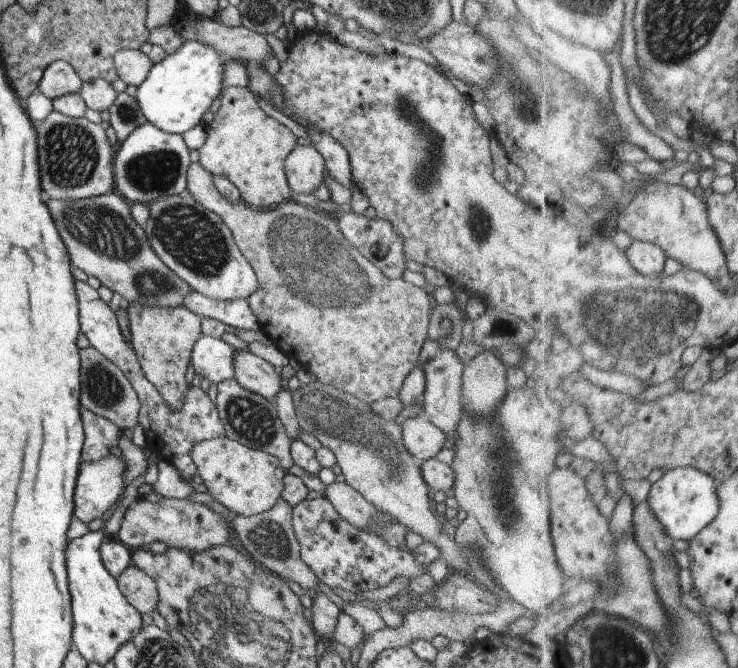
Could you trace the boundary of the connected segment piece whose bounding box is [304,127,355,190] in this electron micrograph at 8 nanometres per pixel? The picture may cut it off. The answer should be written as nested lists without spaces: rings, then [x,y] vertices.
[[[304,128],[311,136],[311,145],[317,149],[323,159],[325,175],[329,176],[331,180],[335,180],[337,184],[341,184],[343,188],[351,190],[355,184],[351,176],[348,156],[343,147],[317,129]]]

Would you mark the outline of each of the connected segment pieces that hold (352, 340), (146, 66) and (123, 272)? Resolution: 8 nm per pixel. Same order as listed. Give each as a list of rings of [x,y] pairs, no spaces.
[[[191,161],[188,164],[186,189],[203,208],[216,214],[225,223],[225,226],[231,231],[239,252],[243,255],[243,258],[246,258],[247,266],[251,266],[254,270],[258,285],[255,292],[252,292],[246,298],[246,301],[257,319],[260,330],[273,342],[275,348],[284,352],[294,366],[302,367],[307,372],[313,373],[316,376],[316,380],[320,383],[335,387],[337,390],[343,391],[367,405],[385,397],[397,396],[404,378],[411,372],[413,367],[418,366],[420,348],[428,334],[428,318],[433,302],[422,287],[411,285],[411,283],[405,282],[403,279],[388,279],[372,262],[363,258],[363,255],[359,254],[359,251],[355,250],[354,246],[348,244],[338,229],[337,218],[323,211],[318,211],[307,205],[300,205],[290,198],[269,209],[251,209],[243,202],[230,203],[218,193],[212,181],[212,174],[207,172],[198,161]]]
[[[139,49],[118,50],[112,58],[112,63],[119,80],[135,87],[145,80],[152,65],[149,57]]]
[[[112,190],[107,194],[87,197],[79,202],[47,200],[45,206],[55,222],[55,228],[59,230],[59,236],[69,254],[69,262],[75,268],[80,268],[87,277],[95,276],[101,285],[119,294],[122,297],[122,305],[128,302],[138,302],[139,306],[176,307],[182,304],[182,298],[191,291],[187,284],[177,278],[175,273],[169,270],[151,250],[143,229],[131,218],[130,207],[117,192]]]

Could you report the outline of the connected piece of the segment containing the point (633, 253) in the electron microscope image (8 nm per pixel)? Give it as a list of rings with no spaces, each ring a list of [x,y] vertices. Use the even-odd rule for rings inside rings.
[[[633,240],[626,253],[630,263],[645,277],[664,274],[668,256],[655,243]]]

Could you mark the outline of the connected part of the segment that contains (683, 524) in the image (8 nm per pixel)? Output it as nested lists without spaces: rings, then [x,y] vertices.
[[[689,465],[670,470],[651,486],[647,501],[664,529],[675,540],[690,541],[706,529],[720,511],[719,482],[709,473]]]

